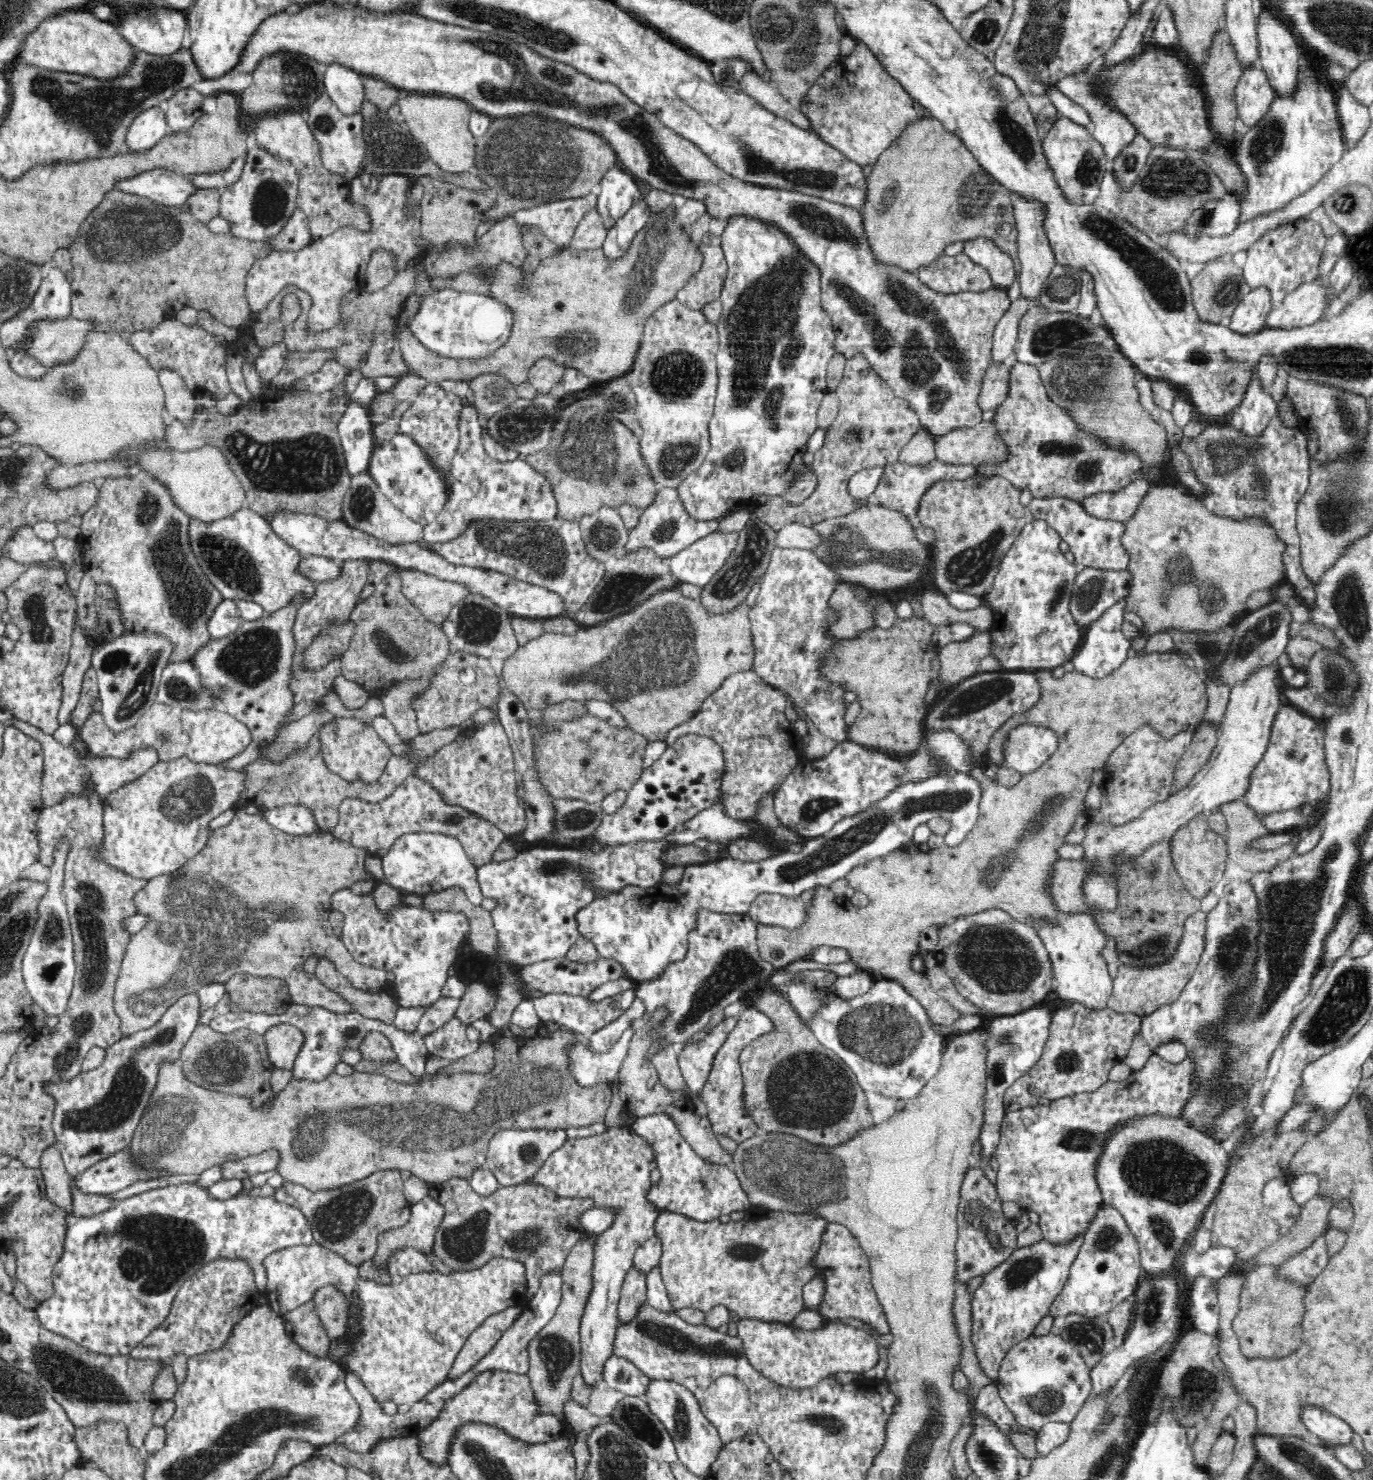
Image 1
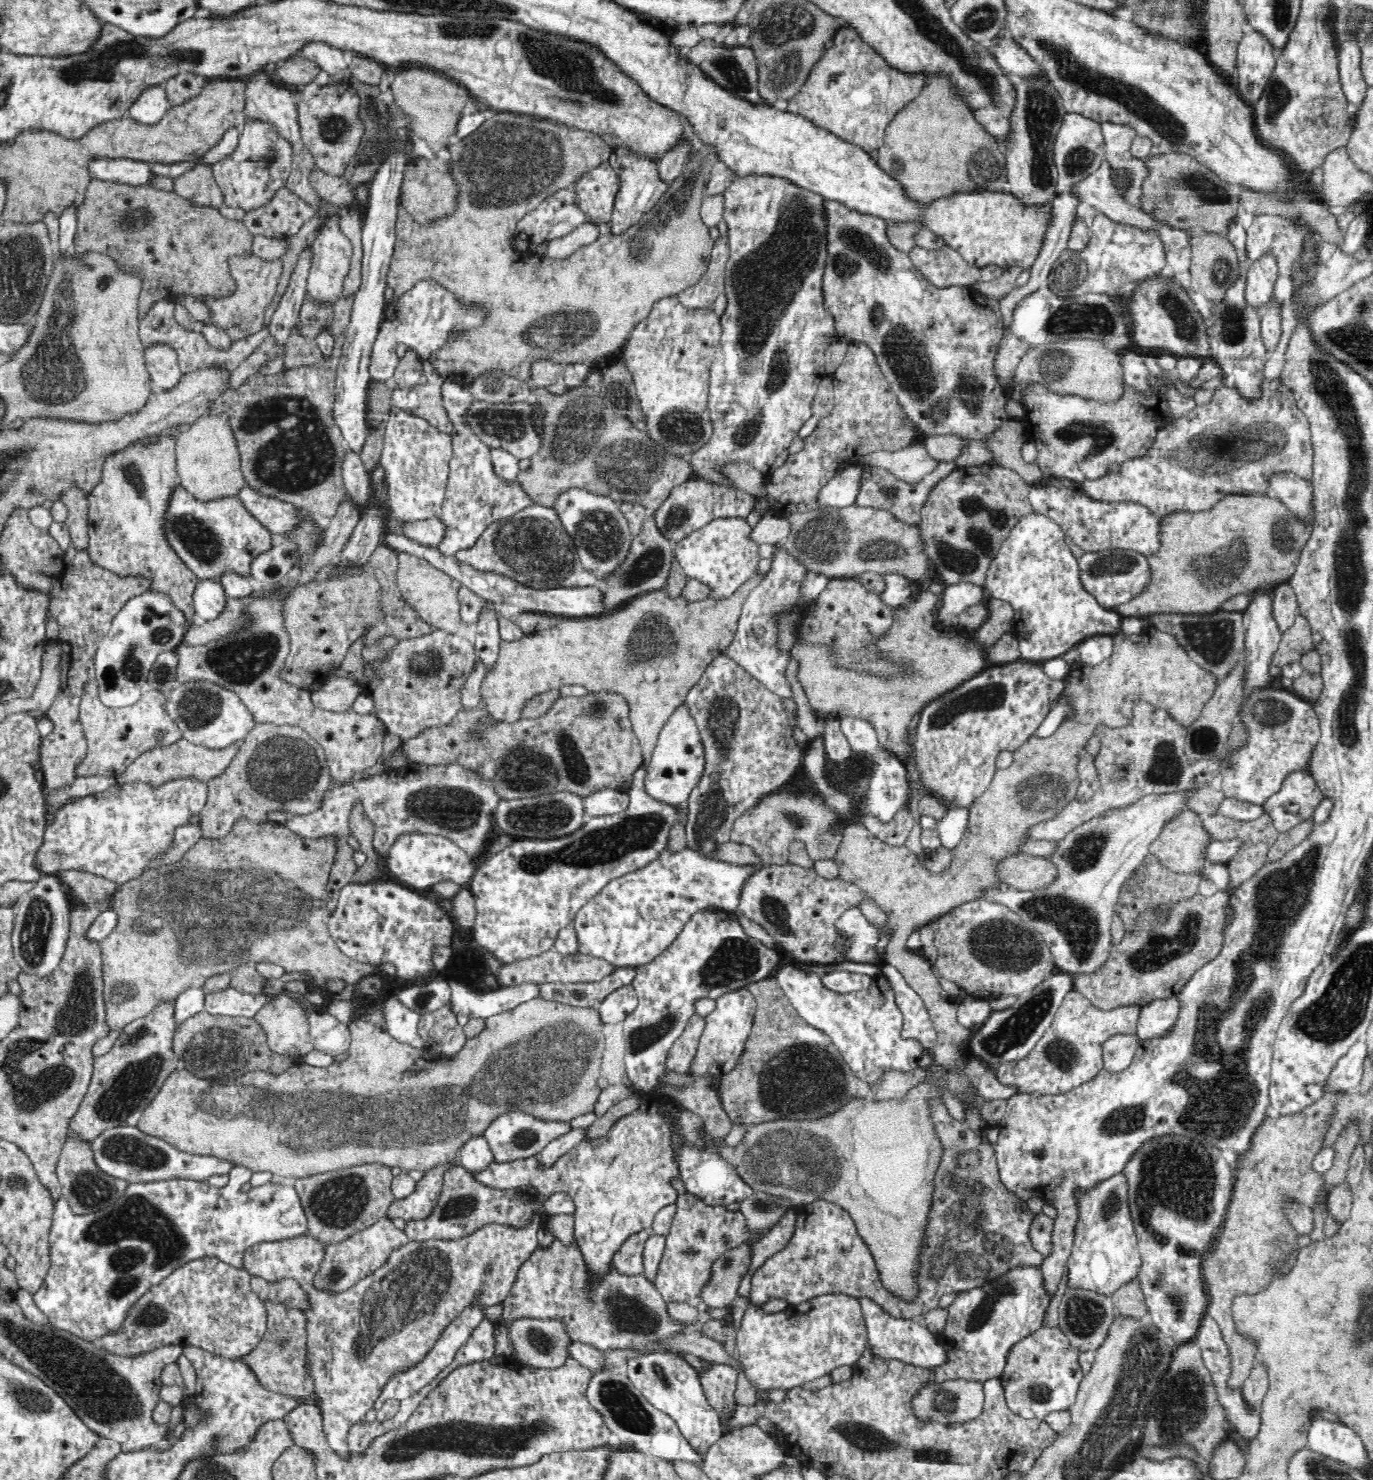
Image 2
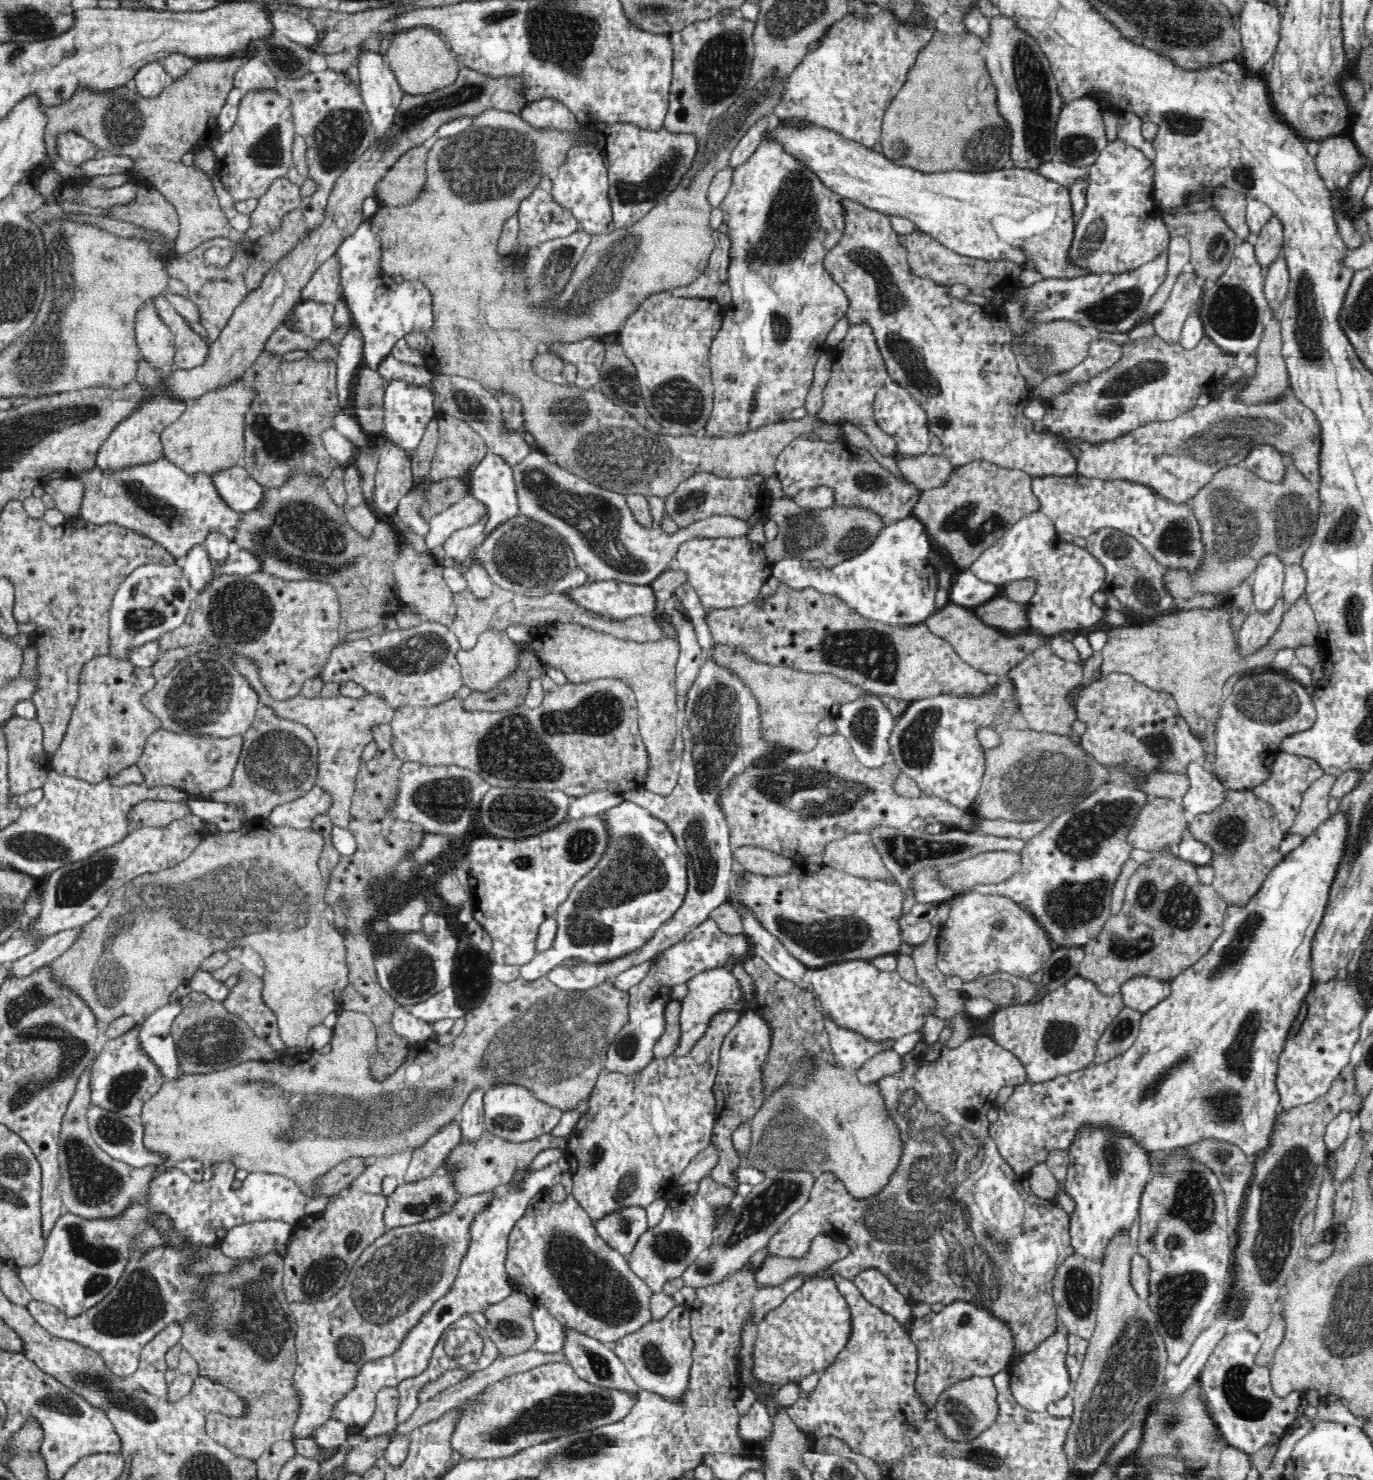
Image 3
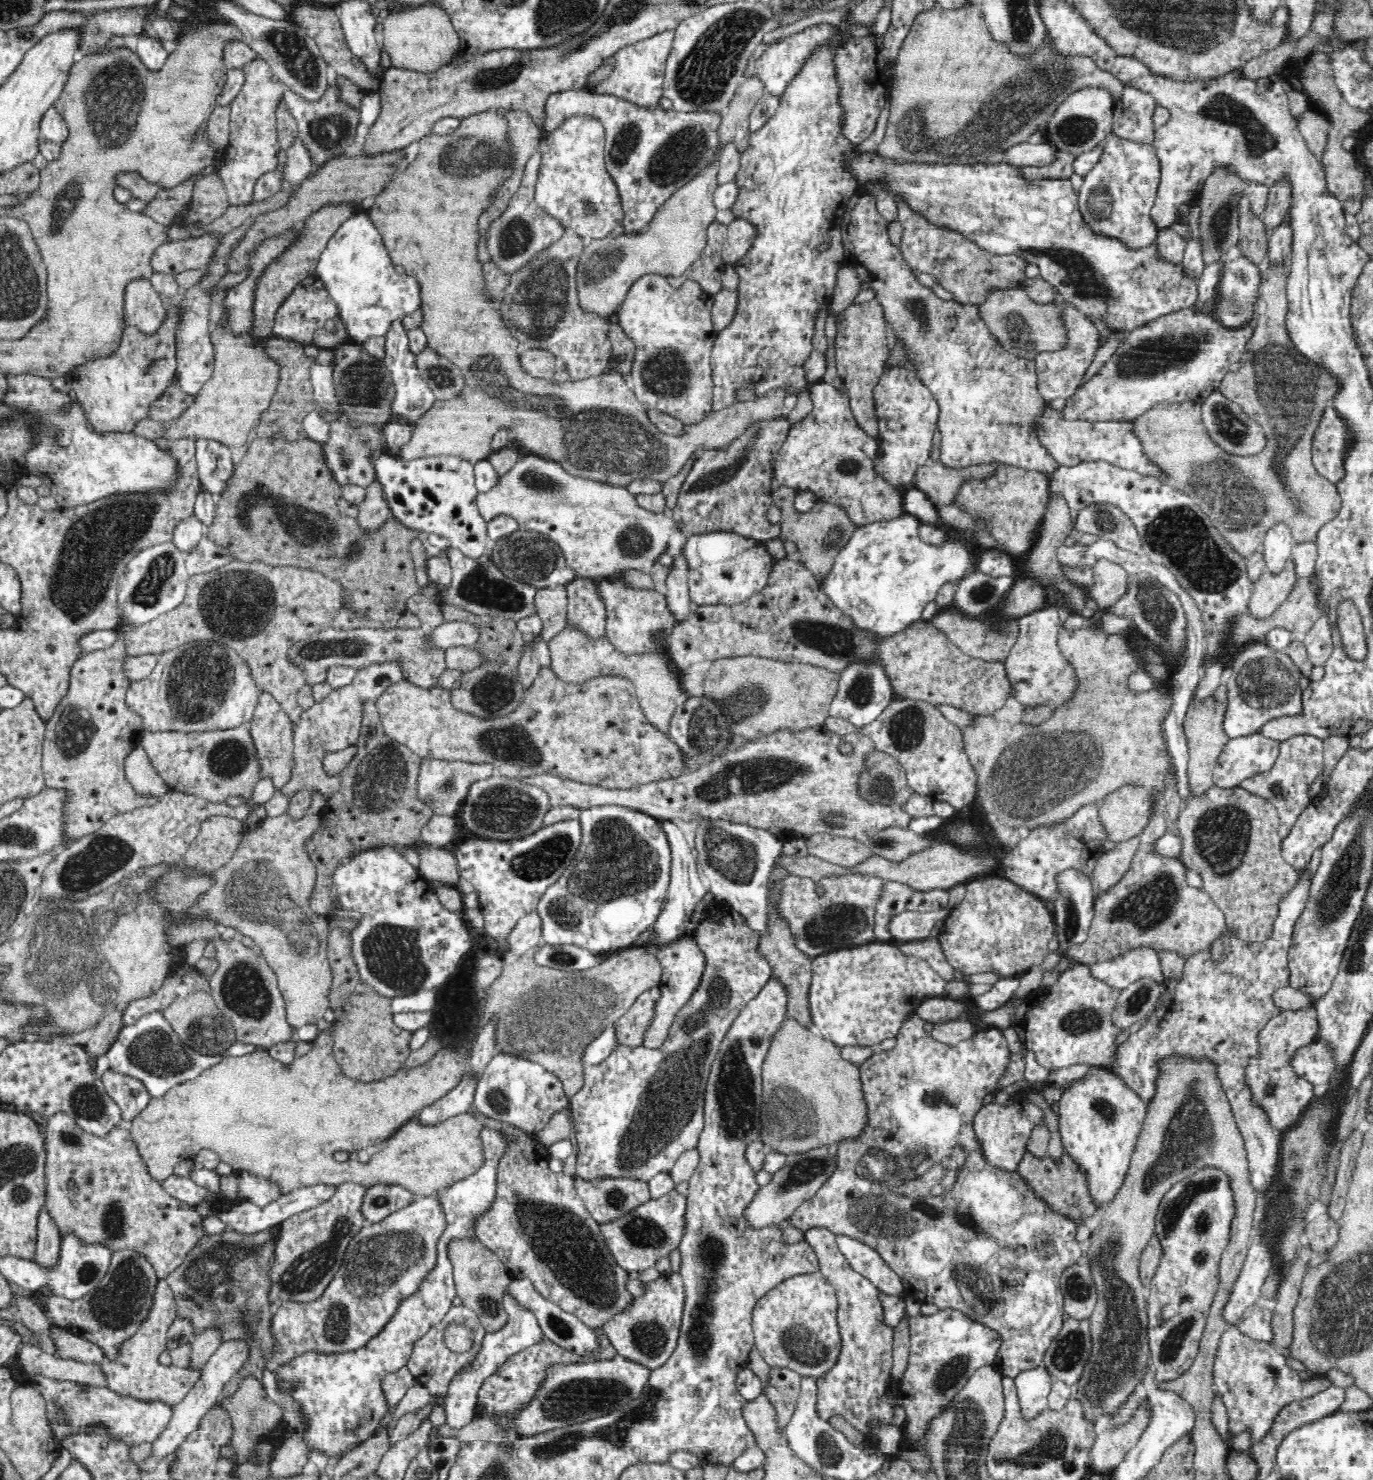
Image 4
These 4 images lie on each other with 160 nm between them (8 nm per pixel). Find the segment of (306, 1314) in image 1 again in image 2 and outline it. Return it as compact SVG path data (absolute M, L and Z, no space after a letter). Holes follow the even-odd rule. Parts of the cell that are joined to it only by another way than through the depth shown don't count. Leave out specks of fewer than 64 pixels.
M262 1299L267 1311L267 1331L254 1350L240 1356L248 1368L258 1377L259 1384L289 1398L306 1398L315 1392L314 1380L310 1371L304 1370L306 1362L306 1340L308 1340L307 1319L303 1312L287 1308L282 1303Z

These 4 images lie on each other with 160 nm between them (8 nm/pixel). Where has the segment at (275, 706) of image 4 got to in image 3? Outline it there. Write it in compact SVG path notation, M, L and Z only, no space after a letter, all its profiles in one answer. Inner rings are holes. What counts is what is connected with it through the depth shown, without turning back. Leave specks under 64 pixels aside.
M260 704L252 726L243 734L243 747L232 784L198 799L244 807L246 821L259 817L267 819L274 808L296 801L315 787L318 763L312 758L316 758L316 752L318 741L310 736L310 729L298 722L284 720L276 716L273 708Z

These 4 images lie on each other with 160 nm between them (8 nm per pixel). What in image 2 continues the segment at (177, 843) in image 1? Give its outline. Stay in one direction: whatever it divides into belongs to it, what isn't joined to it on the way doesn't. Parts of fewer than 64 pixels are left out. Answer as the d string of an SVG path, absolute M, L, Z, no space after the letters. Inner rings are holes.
M176 778L176 780L170 780L170 782L160 784L160 788L153 788L153 786L146 782L122 783L112 786L105 792L100 792L99 794L90 794L84 798L68 800L66 804L56 809L54 814L47 815L45 820L46 826L43 830L43 844L34 852L34 864L38 867L38 871L44 875L54 875L57 874L58 871L77 870L107 878L119 885L134 880L134 878L138 878L142 872L149 870L147 867L150 862L158 860L162 854L166 853L173 846L176 828L190 824L188 820L194 817L195 814L201 815L203 807L208 801L208 788L206 782L195 780L195 778Z

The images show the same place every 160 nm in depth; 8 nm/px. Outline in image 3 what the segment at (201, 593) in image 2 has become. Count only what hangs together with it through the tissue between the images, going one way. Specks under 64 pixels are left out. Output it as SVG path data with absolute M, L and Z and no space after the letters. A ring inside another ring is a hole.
M204 546L192 548L192 550L188 552L182 568L184 568L184 575L188 576L190 586L192 586L195 594L202 592L203 586L206 585L211 578L218 576L218 573L215 572L214 562L209 557Z

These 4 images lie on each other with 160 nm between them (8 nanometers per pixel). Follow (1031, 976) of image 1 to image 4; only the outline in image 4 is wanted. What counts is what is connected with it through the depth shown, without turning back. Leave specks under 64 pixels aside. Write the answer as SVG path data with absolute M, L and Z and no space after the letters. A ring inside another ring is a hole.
M981 877L965 887L964 900L944 919L938 935L944 956L955 970L966 977L990 971L1019 977L1031 966L1040 966L1057 931L1050 905L1005 877Z

